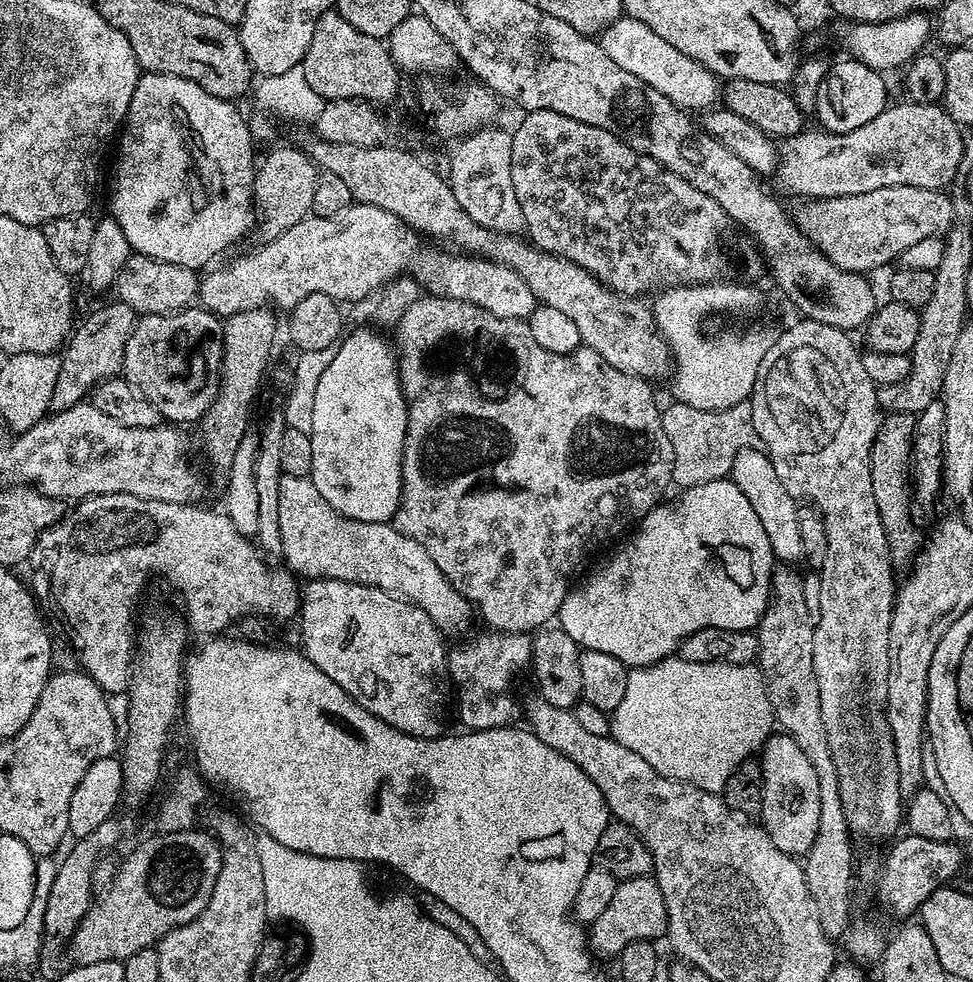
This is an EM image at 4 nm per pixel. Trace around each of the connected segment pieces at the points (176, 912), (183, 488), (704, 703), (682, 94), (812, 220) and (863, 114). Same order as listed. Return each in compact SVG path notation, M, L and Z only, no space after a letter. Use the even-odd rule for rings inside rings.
M196 831L153 834L149 840L142 841L124 861L119 861L111 883L103 889L105 892L93 899L82 922L72 931L70 948L72 944L73 965L128 960L138 954L138 950L159 945L161 938L170 934L170 930L189 924L198 918L198 914L202 914L202 910L206 910L214 894L214 882L218 882L218 874L222 870L224 849L211 831Z
M91 402L83 404L75 404L61 412L52 412L31 426L20 435L13 435L9 444L4 448L4 460L8 463L8 468L12 471L13 481L21 484L29 485L33 488L40 489L41 492L52 496L61 502L79 502L87 500L89 496L105 496L106 494L134 494L138 498L150 498L158 502L170 502L171 504L196 504L199 496L204 492L204 484L200 481L198 473L192 469L190 461L184 457L184 451L188 448L188 440L183 436L181 429L176 426L161 426L159 428L139 428L138 426L122 426L122 422L114 422L114 418L110 418L107 414L102 414L102 410L98 410Z
M667 658L658 661L656 664L633 667L626 678L626 695L622 697L621 704L612 711L610 719L612 737L618 742L622 742L622 746L626 746L626 750L634 750L634 754L646 758L650 762L650 766L654 766L658 770L658 774L669 776L675 780L685 780L702 790L717 794L723 793L726 778L730 778L730 774L734 774L736 767L753 754L759 753L763 749L764 741L774 732L774 717L770 706L770 698L766 694L764 673L755 663L726 664L720 660L688 662L679 658Z
M621 15L620 19L599 33L598 43L615 64L622 66L622 70L634 74L634 78L642 78L646 86L654 86L658 94L666 94L666 98L670 98L670 102L679 108L708 110L721 99L721 81L709 68L694 62L694 58L686 58L682 50L670 46L670 42L666 42L659 34L654 34L654 30L650 30L646 22L638 22L638 18Z
M882 186L882 190L870 190L870 194L850 194L829 200L809 199L794 212L797 227L821 254L834 266L847 272L872 274L883 264L899 261L906 246L922 242L922 238L940 236L947 233L954 224L952 200L947 191L922 186Z
M843 58L831 65L826 78L820 83L818 102L814 118L819 127L826 132L846 134L850 130L858 130L858 126L866 126L873 118L878 118L882 110L888 107L890 97L888 88L884 85L885 77L870 66L851 58Z

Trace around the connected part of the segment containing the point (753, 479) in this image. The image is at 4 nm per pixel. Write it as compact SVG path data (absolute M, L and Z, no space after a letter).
M745 448L734 458L730 479L742 490L747 501L754 506L762 527L766 530L775 559L780 562L796 562L803 557L802 530L798 530L798 500L782 486L782 478L774 474L774 466L768 461L768 453L756 448Z

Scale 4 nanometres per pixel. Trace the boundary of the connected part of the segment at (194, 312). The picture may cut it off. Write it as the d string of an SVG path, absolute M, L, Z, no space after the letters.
M189 306L165 316L141 315L126 342L123 379L130 381L160 412L165 421L176 426L195 425L208 413L220 389L220 365L224 362L224 326L221 317L203 306Z

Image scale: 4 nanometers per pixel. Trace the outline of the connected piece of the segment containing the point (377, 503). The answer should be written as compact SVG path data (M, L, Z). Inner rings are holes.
M368 326L353 327L353 332L339 343L334 354L334 359L330 366L323 371L322 378L318 381L318 388L314 395L314 422L311 432L312 445L314 446L314 466L310 479L314 486L318 486L318 494L334 506L338 514L342 514L347 520L361 520L362 522L378 522L387 524L392 519L392 515L398 510L400 505L400 495L402 494L402 454L404 453L404 443L406 442L406 426L408 425L408 401L404 399L404 391L400 388L400 370L398 367L398 356L393 345L384 336L379 336L376 332L371 332Z

